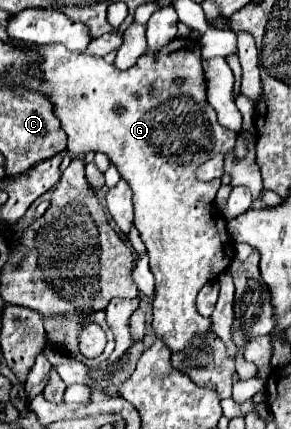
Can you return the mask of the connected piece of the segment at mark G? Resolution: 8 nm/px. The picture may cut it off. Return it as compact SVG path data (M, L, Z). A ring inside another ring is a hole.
M178 37L158 55L142 55L128 71L120 71L100 57L72 53L64 45L44 45L36 51L42 57L42 79L30 75L24 77L24 81L30 87L40 89L54 103L54 113L62 121L62 129L68 135L68 151L74 155L86 155L88 151L106 153L134 191L134 225L148 249L150 269L156 279L152 327L172 353L180 353L196 335L206 337L210 333L210 319L198 313L196 295L208 281L216 279L216 273L224 273L234 259L234 241L228 237L226 219L220 217L214 207L214 195L220 187L220 179L198 181L194 177L194 169L200 163L208 161L214 151L230 151L238 137L234 131L216 121L216 111L206 99L200 45L192 37ZM174 79L184 79L184 85L176 87L172 83ZM116 105L122 105L126 113L116 115Z

